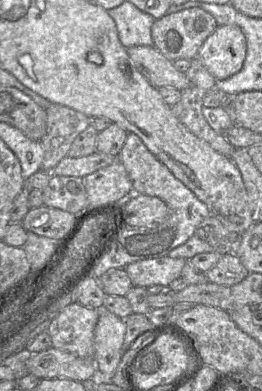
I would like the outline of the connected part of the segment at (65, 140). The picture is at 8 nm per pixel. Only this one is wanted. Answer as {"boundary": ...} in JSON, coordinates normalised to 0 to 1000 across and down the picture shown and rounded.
{"boundary":[[[198,263],[176,292],[176,340],[156,355],[168,384],[156,437],[198,440],[229,409],[260,399],[279,361],[351,317],[351,304],[218,263]]]}

